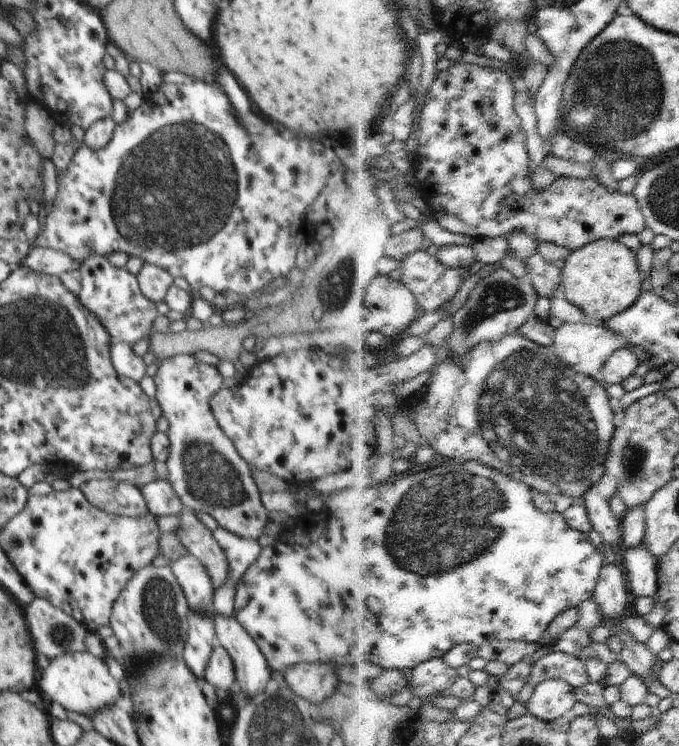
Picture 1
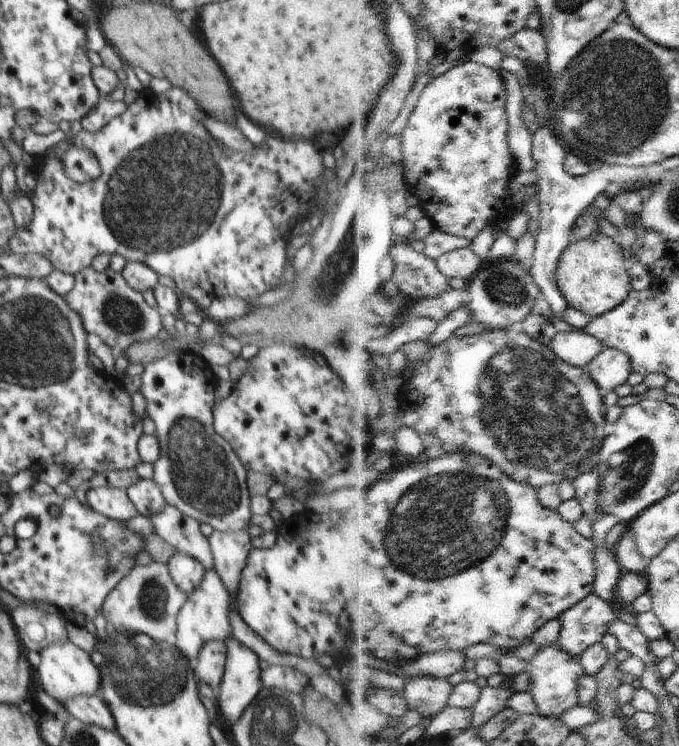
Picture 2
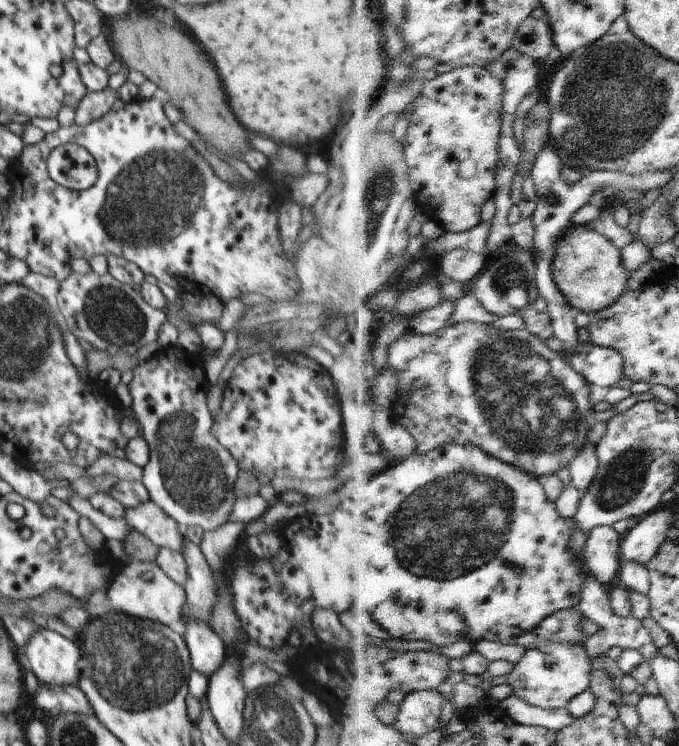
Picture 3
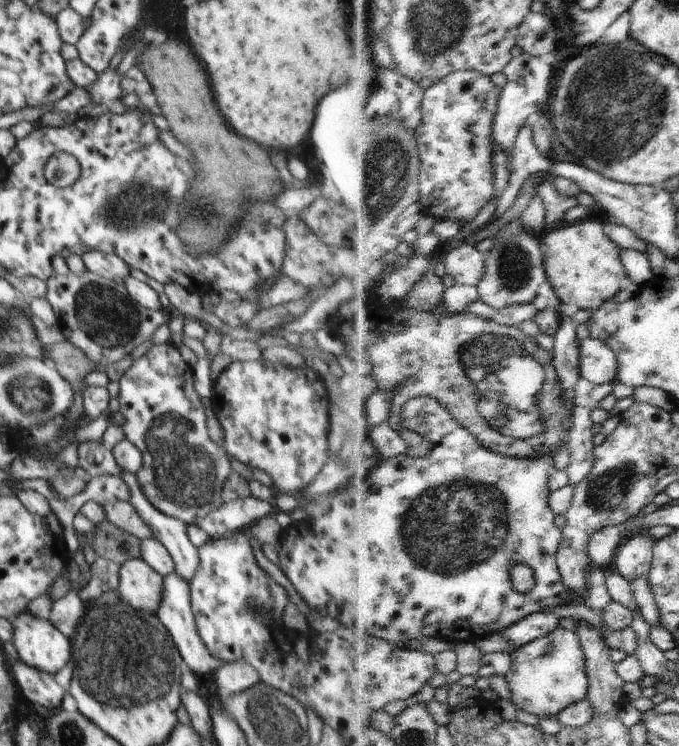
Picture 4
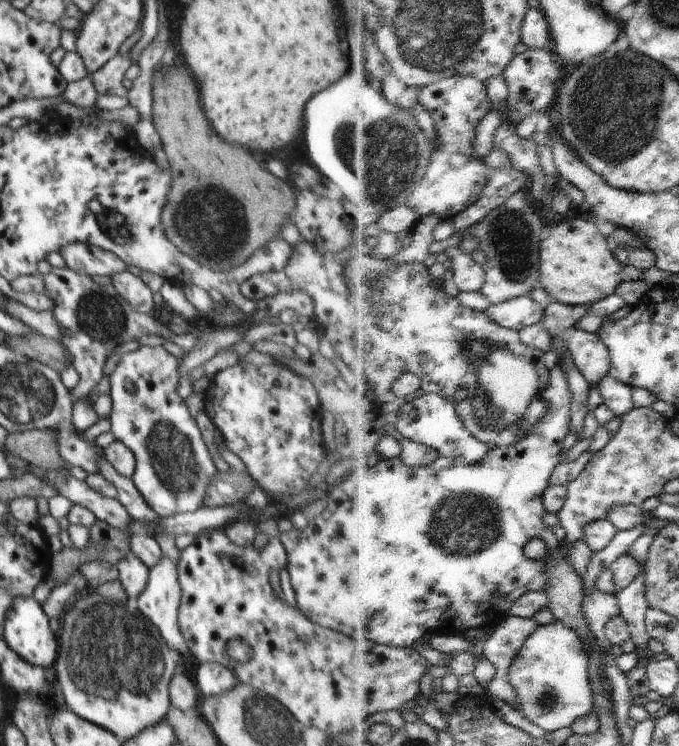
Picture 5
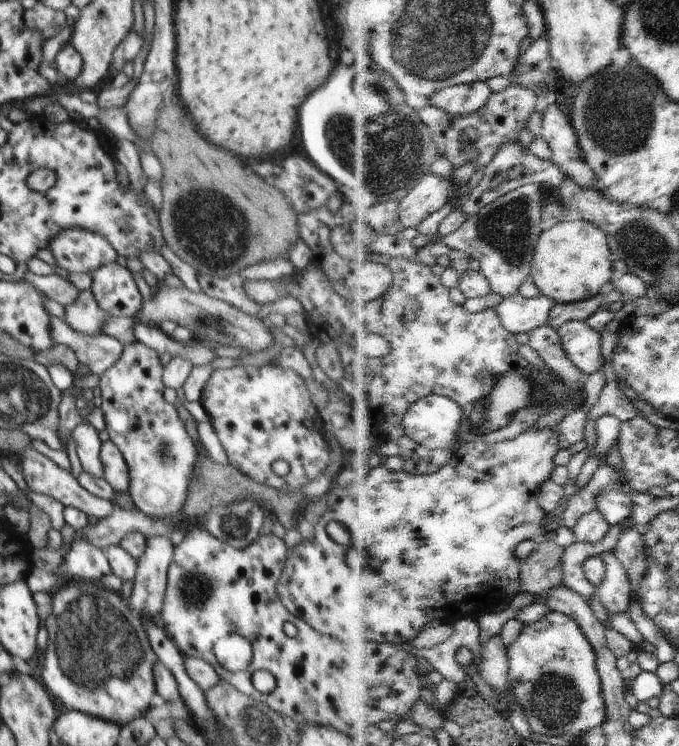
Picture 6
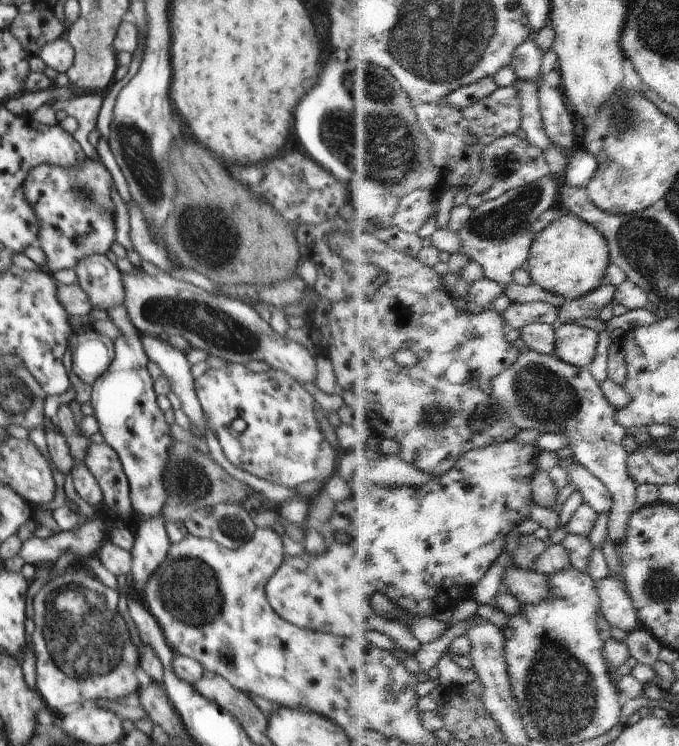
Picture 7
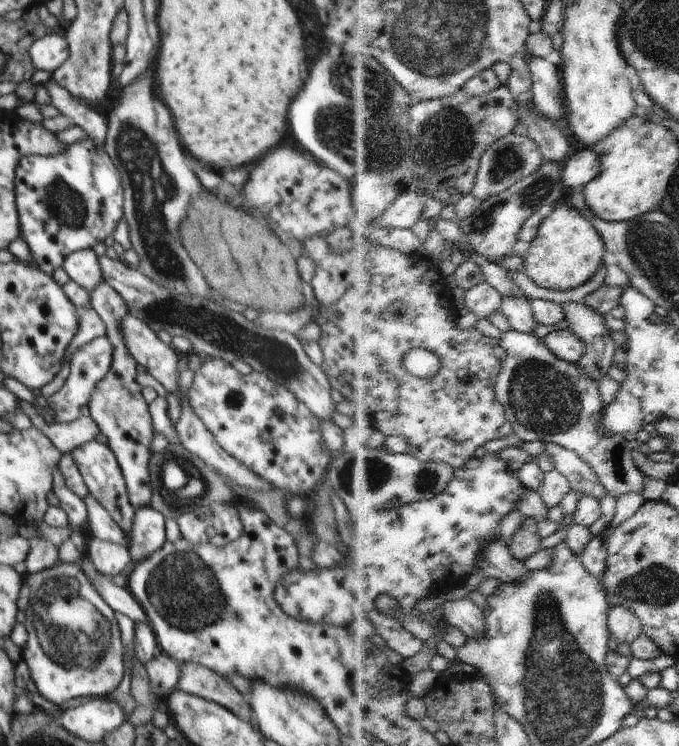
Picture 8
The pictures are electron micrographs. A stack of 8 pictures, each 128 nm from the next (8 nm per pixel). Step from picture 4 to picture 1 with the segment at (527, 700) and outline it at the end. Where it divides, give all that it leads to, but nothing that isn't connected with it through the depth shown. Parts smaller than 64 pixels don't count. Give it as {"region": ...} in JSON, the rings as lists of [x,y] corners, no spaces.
{"region":[[[545,681],[537,687],[533,700],[528,704],[530,713],[549,722],[563,718],[578,702],[576,689],[567,681]]]}

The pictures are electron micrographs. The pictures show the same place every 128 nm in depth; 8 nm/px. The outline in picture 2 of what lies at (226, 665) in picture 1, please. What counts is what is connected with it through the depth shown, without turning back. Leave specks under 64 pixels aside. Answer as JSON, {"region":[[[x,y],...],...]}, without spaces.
{"region":[[[224,641],[206,642],[200,648],[200,654],[196,658],[195,669],[196,676],[212,686],[214,690],[220,690],[220,682],[224,676],[224,665],[226,664],[227,648]]]}

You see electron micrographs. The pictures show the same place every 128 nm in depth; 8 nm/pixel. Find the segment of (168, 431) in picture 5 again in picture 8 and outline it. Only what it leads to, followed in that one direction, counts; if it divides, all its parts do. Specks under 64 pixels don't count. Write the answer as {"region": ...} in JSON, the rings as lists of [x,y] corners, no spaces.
{"region":[[[102,282],[90,294],[90,306],[104,321],[107,328],[106,337],[110,339],[114,354],[112,366],[108,374],[98,382],[94,392],[87,402],[91,419],[97,424],[99,432],[107,438],[107,445],[116,456],[120,465],[130,504],[138,510],[150,504],[152,500],[152,484],[150,479],[150,458],[154,452],[150,450],[154,438],[154,426],[150,416],[149,406],[142,394],[142,386],[136,381],[136,374],[141,367],[132,358],[130,350],[126,348],[126,338],[122,336],[122,318],[128,316],[129,310],[124,299],[112,286]]]}

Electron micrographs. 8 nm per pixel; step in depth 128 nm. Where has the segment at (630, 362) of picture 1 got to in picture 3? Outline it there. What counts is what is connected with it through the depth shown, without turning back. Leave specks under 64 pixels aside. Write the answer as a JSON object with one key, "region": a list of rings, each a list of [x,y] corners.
{"region":[[[596,345],[587,361],[583,374],[591,384],[613,388],[625,378],[625,359],[616,348]]]}

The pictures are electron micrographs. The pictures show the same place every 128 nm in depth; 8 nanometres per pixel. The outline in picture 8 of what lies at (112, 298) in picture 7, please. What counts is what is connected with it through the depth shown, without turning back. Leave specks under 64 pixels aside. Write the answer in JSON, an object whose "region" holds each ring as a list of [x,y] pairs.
{"region":[[[92,249],[79,250],[68,254],[62,268],[76,284],[88,292],[94,292],[96,286],[104,282],[98,256]]]}

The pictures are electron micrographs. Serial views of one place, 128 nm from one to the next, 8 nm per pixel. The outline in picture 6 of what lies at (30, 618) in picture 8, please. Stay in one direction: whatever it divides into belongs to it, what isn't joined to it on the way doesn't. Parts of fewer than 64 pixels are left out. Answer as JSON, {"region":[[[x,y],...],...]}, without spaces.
{"region":[[[74,579],[74,582],[68,582],[66,586],[51,595],[53,614],[48,617],[45,624],[50,636],[40,662],[42,682],[47,692],[58,698],[67,709],[114,722],[118,728],[130,724],[134,718],[144,717],[154,694],[152,664],[158,662],[158,656],[151,648],[140,614],[136,614],[126,604],[130,602],[130,598],[126,598],[126,594],[121,592],[107,589],[100,582],[84,579]]]}

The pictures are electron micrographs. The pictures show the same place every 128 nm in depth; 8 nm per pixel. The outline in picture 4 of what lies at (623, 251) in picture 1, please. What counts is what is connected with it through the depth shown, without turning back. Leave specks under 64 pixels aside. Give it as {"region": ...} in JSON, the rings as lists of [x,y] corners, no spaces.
{"region":[[[580,220],[564,228],[548,233],[543,239],[546,251],[545,268],[549,281],[558,298],[568,305],[580,306],[580,309],[602,309],[609,301],[618,298],[628,281],[628,272],[624,265],[623,250],[604,232],[604,224],[592,220]]]}

